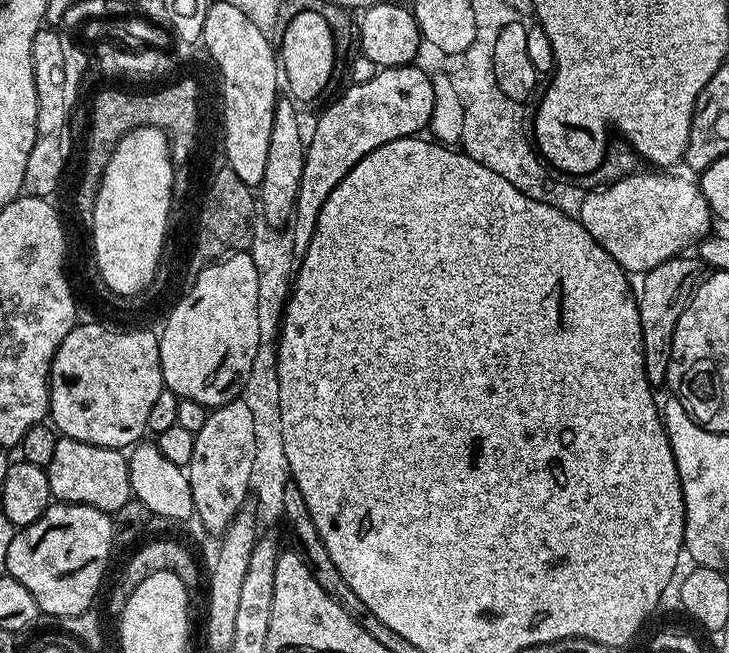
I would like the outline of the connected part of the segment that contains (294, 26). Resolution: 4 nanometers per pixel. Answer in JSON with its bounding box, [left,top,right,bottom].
[278,12,336,102]

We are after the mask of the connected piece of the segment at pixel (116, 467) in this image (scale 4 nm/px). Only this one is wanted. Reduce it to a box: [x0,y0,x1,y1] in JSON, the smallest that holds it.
[46,436,133,514]

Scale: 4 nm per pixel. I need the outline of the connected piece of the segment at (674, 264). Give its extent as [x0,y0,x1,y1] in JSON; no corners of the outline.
[636,254,702,386]

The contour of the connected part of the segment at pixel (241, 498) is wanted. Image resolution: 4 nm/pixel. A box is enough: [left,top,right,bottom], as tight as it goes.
[187,398,255,534]

